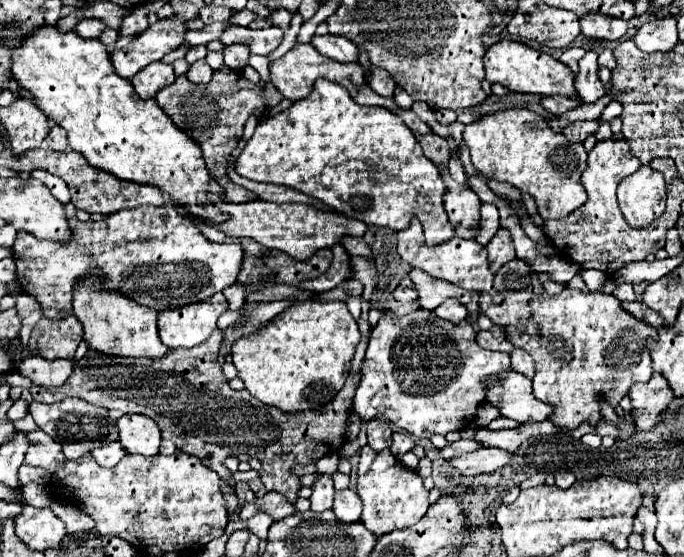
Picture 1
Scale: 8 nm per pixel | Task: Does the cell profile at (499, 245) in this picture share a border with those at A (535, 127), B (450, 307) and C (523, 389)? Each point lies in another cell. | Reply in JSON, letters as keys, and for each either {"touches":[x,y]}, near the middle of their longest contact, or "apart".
{"A":"apart","B":"apart","C":"apart"}

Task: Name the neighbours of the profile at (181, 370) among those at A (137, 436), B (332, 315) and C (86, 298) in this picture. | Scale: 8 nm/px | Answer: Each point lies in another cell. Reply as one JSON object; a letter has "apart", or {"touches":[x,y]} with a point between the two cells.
{"A":{"touches":[150,418]},"B":{"touches":[295,412]},"C":{"touches":[127,356]}}

